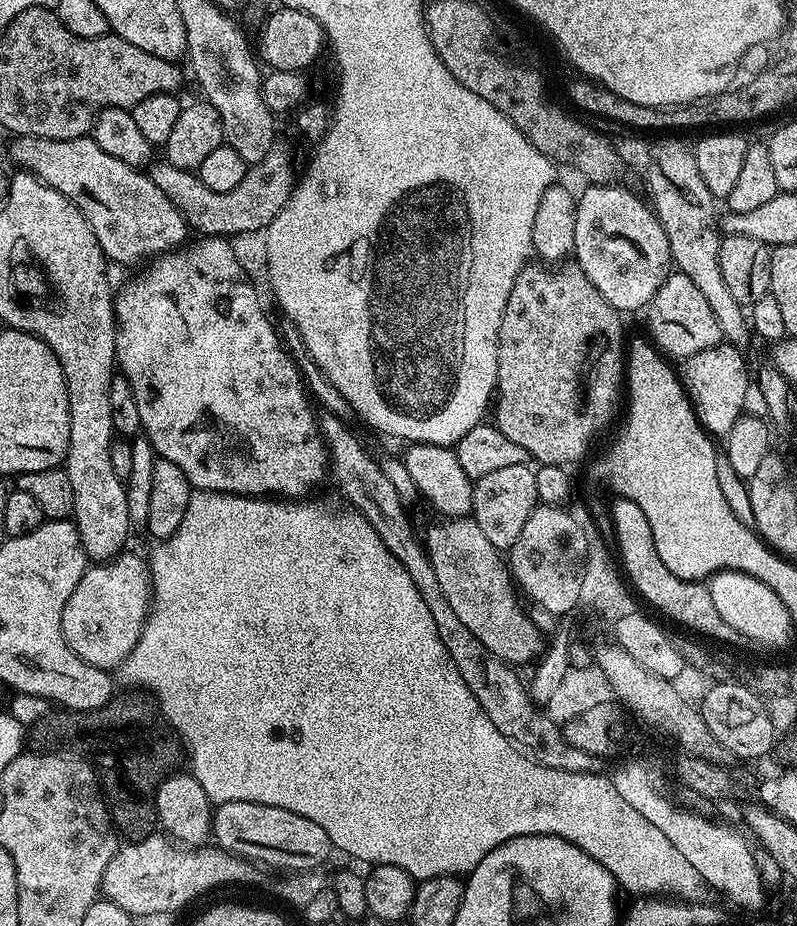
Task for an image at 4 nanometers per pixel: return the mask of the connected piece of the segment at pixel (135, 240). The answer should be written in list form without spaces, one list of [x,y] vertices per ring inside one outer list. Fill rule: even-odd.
[[[91,135],[69,140],[18,136],[11,142],[13,144],[8,148],[8,156],[20,167],[17,169],[58,190],[58,194],[62,194],[74,206],[78,206],[78,210],[94,230],[100,249],[109,261],[117,260],[120,264],[132,264],[143,256],[150,258],[181,245],[186,238],[184,235],[189,235],[190,229],[185,224],[182,214],[176,209],[174,202],[170,202],[170,198],[166,198],[166,194],[162,194],[162,190],[154,186],[151,175],[145,171],[140,172],[142,170],[139,167],[114,158],[114,154],[106,154],[106,150],[102,150],[102,146],[98,146],[98,142],[92,139]]]

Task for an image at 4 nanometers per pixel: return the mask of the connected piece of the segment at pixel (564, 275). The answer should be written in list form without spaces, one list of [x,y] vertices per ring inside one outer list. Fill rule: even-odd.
[[[540,262],[529,263],[520,271],[514,286],[510,290],[510,298],[506,298],[506,310],[500,319],[500,329],[498,330],[498,378],[496,379],[496,390],[494,393],[494,412],[496,417],[494,423],[510,442],[517,443],[528,452],[529,457],[537,465],[558,464],[569,466],[576,464],[592,448],[592,443],[596,440],[596,435],[607,426],[612,420],[612,415],[616,412],[616,399],[621,399],[622,385],[626,380],[626,339],[624,340],[624,324],[621,313],[617,312],[602,294],[586,278],[586,274],[575,263],[569,262],[561,272],[551,272],[551,267],[545,266]]]

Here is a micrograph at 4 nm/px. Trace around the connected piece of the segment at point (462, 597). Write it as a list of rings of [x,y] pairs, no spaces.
[[[444,518],[426,536],[426,551],[438,574],[442,594],[470,634],[499,660],[513,666],[531,665],[545,651],[546,640],[531,615],[520,605],[517,585],[501,549],[490,546],[486,534],[471,518]]]

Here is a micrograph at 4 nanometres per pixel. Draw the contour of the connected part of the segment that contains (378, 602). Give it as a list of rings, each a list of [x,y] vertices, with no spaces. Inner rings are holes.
[[[193,491],[182,524],[168,539],[155,545],[152,557],[147,557],[151,600],[148,616],[136,645],[118,672],[124,675],[126,683],[137,684],[137,689],[154,697],[164,719],[178,733],[187,751],[192,751],[191,775],[206,790],[213,805],[254,802],[302,814],[302,818],[310,818],[310,822],[318,822],[326,830],[337,853],[348,848],[350,855],[364,856],[368,866],[384,864],[384,818],[392,818],[392,844],[400,844],[400,852],[408,852],[408,873],[413,880],[473,872],[490,850],[515,838],[514,802],[522,798],[522,766],[527,760],[530,766],[530,758],[498,734],[494,722],[486,718],[486,710],[478,706],[478,698],[470,694],[462,674],[458,674],[458,666],[454,666],[446,646],[442,646],[430,606],[426,606],[418,586],[410,582],[410,574],[386,548],[374,526],[351,507],[327,508],[304,499]]]

